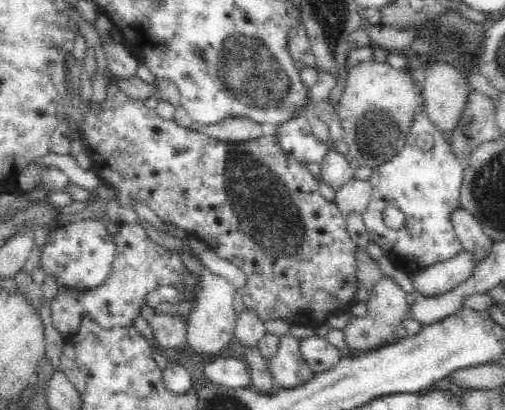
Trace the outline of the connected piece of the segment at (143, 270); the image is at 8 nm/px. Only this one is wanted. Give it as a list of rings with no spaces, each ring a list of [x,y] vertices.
[[[122,224],[119,231],[113,235],[116,245],[115,259],[113,260],[111,271],[104,284],[90,290],[79,291],[77,289],[61,289],[50,302],[51,318],[54,328],[63,336],[75,334],[85,320],[96,322],[103,329],[112,329],[113,327],[133,327],[134,320],[141,316],[141,308],[147,304],[147,298],[155,294],[158,287],[174,287],[179,291],[179,285],[182,287],[182,294],[185,301],[192,304],[196,297],[196,285],[200,286],[197,274],[193,273],[184,264],[184,260],[179,253],[173,253],[165,250],[164,247],[157,245],[140,224]]]

